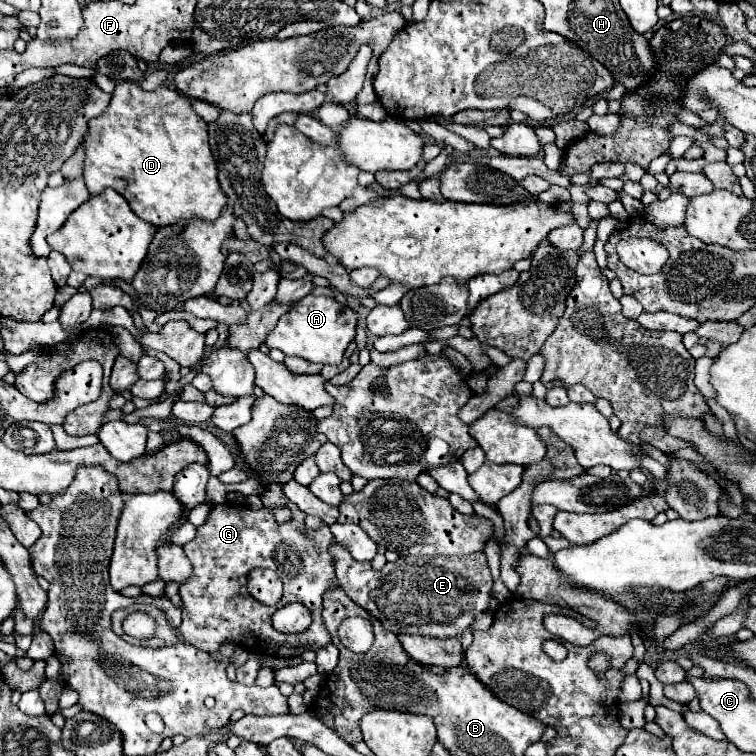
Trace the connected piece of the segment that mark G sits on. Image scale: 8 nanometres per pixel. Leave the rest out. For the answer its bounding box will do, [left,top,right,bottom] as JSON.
[113,485,337,657]

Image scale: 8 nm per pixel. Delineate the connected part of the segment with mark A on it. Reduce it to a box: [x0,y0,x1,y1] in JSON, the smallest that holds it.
[265,295,357,365]

